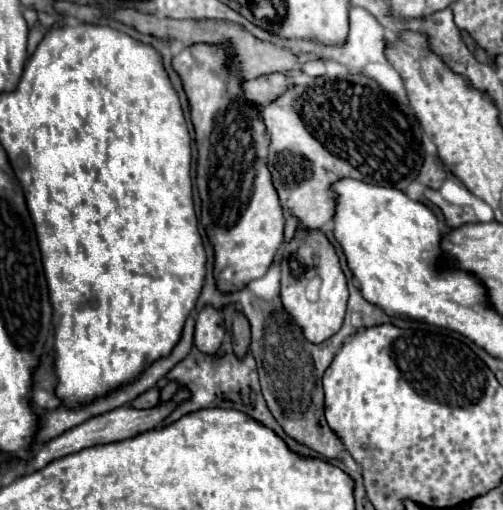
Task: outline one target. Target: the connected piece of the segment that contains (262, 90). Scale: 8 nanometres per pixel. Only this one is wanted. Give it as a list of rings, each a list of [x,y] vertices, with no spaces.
[[[272,73],[272,77],[258,77],[258,79],[246,81],[244,95],[248,101],[264,107],[264,105],[276,101],[278,97],[282,97],[292,85],[294,85],[294,81],[288,75]]]

